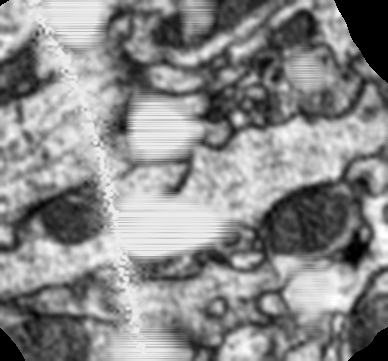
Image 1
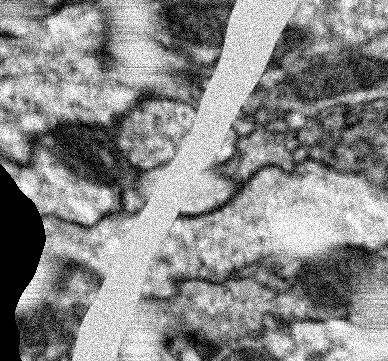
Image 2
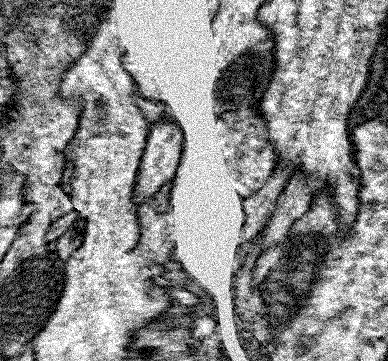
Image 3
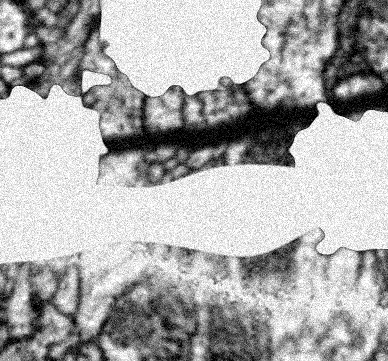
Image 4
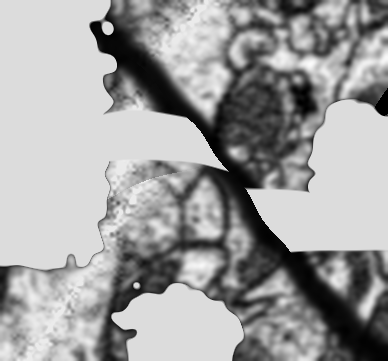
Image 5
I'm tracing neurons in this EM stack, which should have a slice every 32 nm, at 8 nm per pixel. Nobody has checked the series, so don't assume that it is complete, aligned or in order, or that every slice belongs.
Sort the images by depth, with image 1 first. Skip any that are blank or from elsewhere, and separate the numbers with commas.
1, 5, 3, 2, 4

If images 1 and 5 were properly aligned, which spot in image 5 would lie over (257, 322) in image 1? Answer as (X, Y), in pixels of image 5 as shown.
(324, 259)

